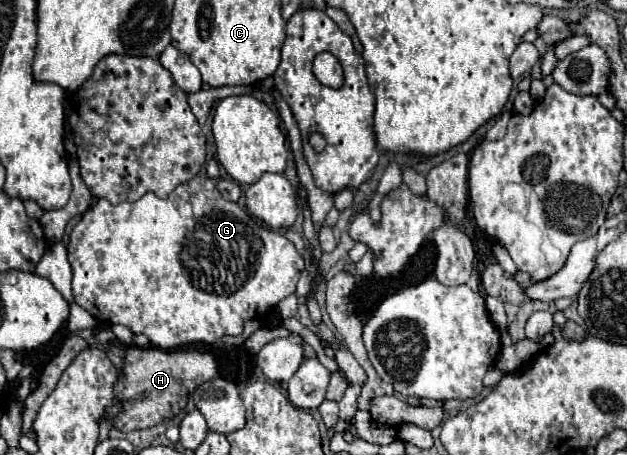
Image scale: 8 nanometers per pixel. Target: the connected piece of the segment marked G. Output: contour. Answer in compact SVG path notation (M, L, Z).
M194 176L192 180L188 180L184 184L184 190L188 190L192 194L190 204L192 204L192 216L184 218L180 216L178 208L174 206L174 196L170 198L158 198L154 192L144 194L140 200L136 202L120 202L120 204L110 204L104 198L98 198L98 202L94 202L88 212L82 216L82 220L76 224L76 228L70 234L70 242L68 242L68 260L74 272L74 280L72 280L72 294L74 294L74 302L80 304L86 312L90 312L94 318L102 320L102 322L110 322L110 324L124 324L128 326L134 334L144 334L148 336L148 340L152 342L152 346L158 346L162 350L172 350L172 348L180 348L180 346L188 346L188 344L216 344L222 336L226 334L242 334L242 328L248 320L258 318L262 314L266 314L268 310L276 308L280 300L284 300L286 296L296 292L296 282L304 270L304 260L298 254L298 250L294 248L294 244L280 232L270 230L266 226L260 226L260 220L252 218L248 212L244 212L236 202L228 202L220 196L220 192L216 190L216 184L212 178L208 176Z

